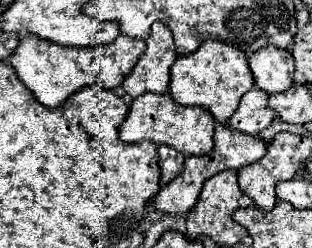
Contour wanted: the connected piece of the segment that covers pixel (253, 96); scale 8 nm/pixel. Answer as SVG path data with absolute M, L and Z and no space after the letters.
M259 87L249 89L241 97L241 103L227 125L247 135L259 135L259 131L269 127L269 123L275 119L273 109L267 105L267 97L269 95Z

